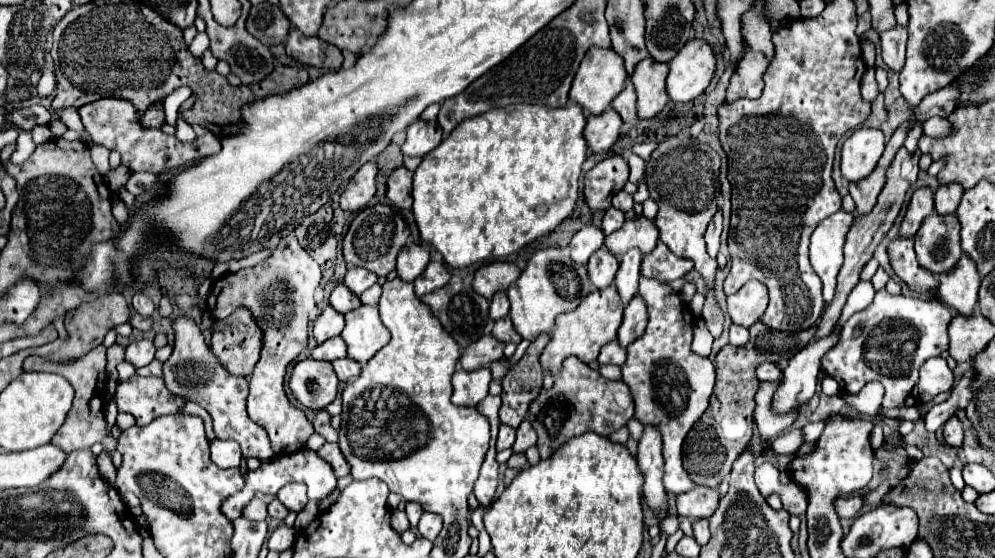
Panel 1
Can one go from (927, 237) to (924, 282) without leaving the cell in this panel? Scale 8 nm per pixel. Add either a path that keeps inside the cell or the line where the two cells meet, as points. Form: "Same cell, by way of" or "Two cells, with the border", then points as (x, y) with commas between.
Two cells, with the border (912, 240), (915, 242), (914, 248), (918, 259), (918, 264), (922, 266), (923, 269), (929, 270), (930, 272), (932, 272), (932, 274), (938, 276)

